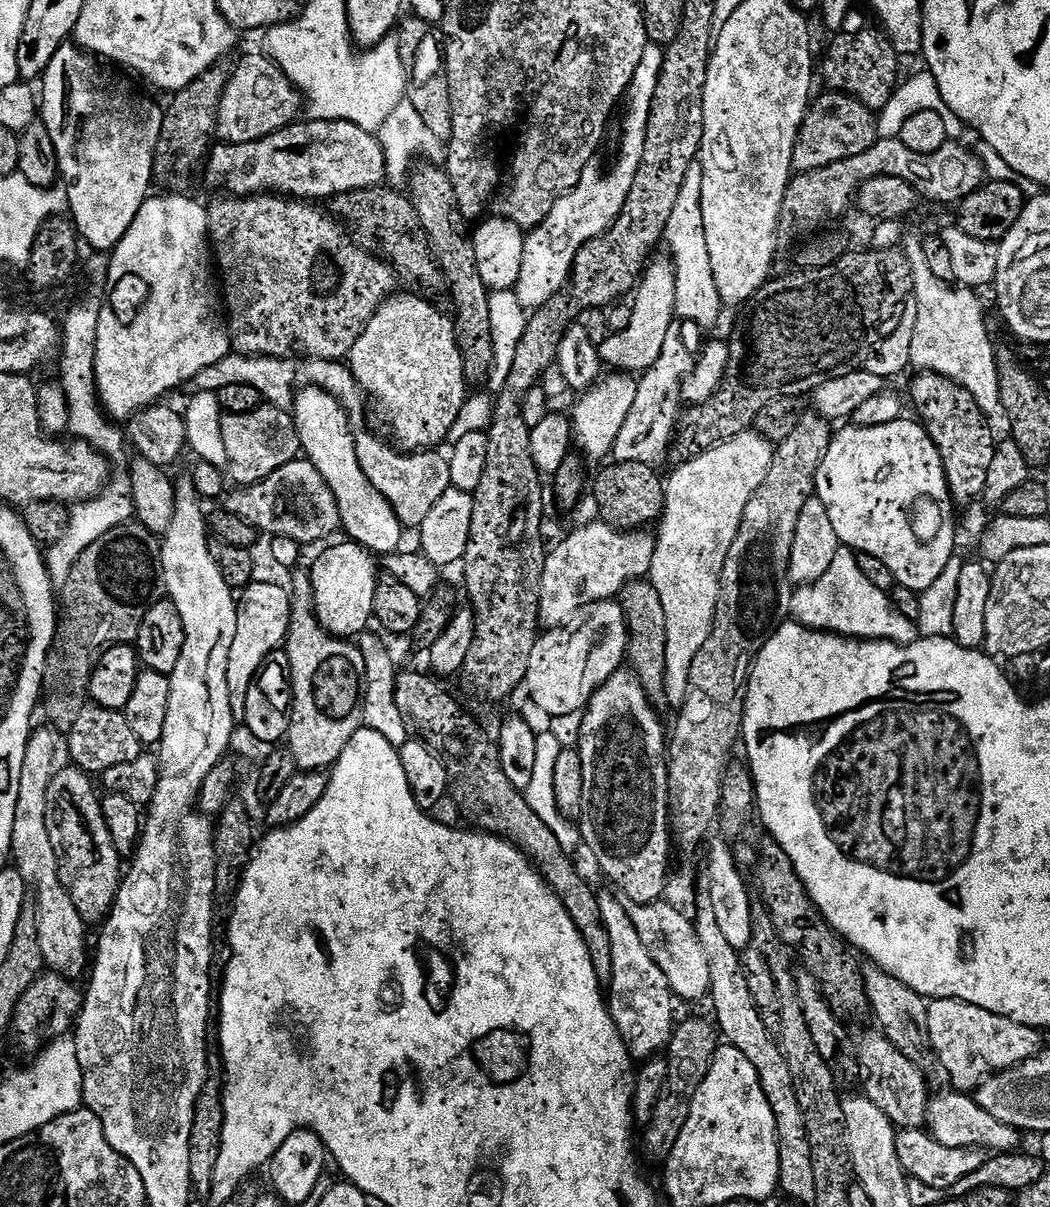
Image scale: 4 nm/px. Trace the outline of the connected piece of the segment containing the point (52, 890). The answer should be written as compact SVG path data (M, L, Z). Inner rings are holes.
M37 727L26 746L26 758L22 762L22 778L18 782L18 806L14 810L14 834L12 835L12 860L14 866L28 883L31 895L36 895L36 925L42 946L45 965L55 975L65 978L85 975L90 964L90 944L84 937L86 925L78 914L66 886L60 881L60 860L50 843L50 830L46 830L46 794L52 777L58 771L56 764L57 733L51 727Z

